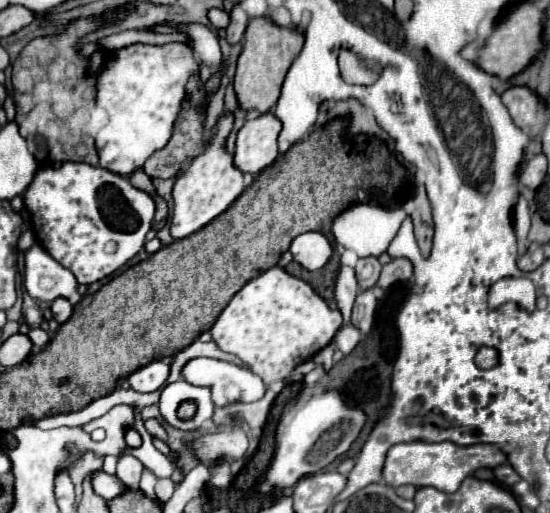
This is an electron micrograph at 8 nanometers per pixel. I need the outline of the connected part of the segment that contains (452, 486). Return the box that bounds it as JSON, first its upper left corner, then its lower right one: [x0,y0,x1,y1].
[383,442,505,492]

